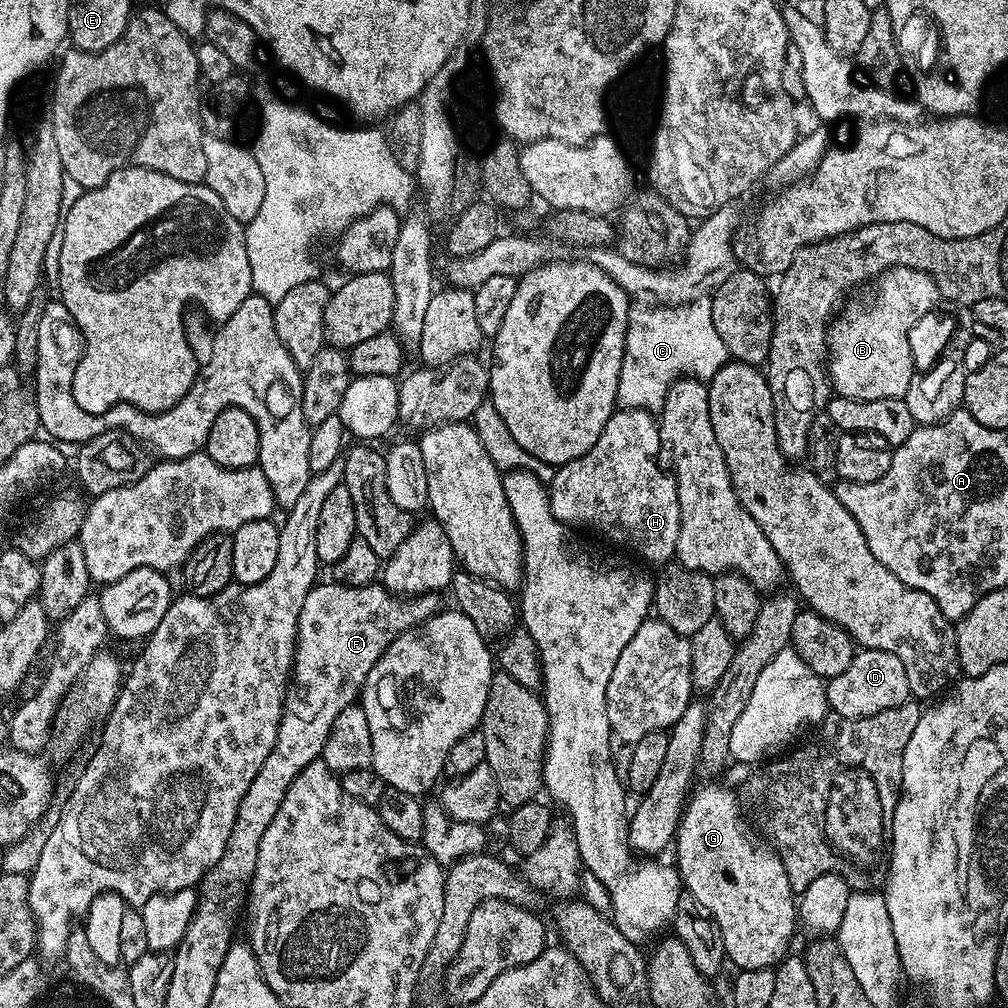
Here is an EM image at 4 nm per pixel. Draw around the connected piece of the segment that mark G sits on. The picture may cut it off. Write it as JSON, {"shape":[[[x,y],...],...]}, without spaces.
{"shape":[[[704,784],[697,792],[695,789],[680,813],[680,824],[674,837],[675,848],[674,864],[679,871],[683,891],[711,916],[722,934],[725,957],[731,963],[733,960],[740,970],[772,968],[779,964],[789,951],[792,931],[798,928],[798,900],[790,886],[790,878],[786,878],[786,866],[782,866],[780,855],[750,827],[737,793],[720,784]]]}

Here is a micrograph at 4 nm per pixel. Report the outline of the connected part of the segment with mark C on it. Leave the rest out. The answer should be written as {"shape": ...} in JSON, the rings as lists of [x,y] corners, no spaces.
{"shape":[[[697,298],[689,304],[671,306],[636,306],[629,311],[622,370],[618,374],[617,405],[621,409],[641,408],[659,413],[667,391],[679,377],[710,381],[730,357],[726,342],[714,330],[712,302]]]}

